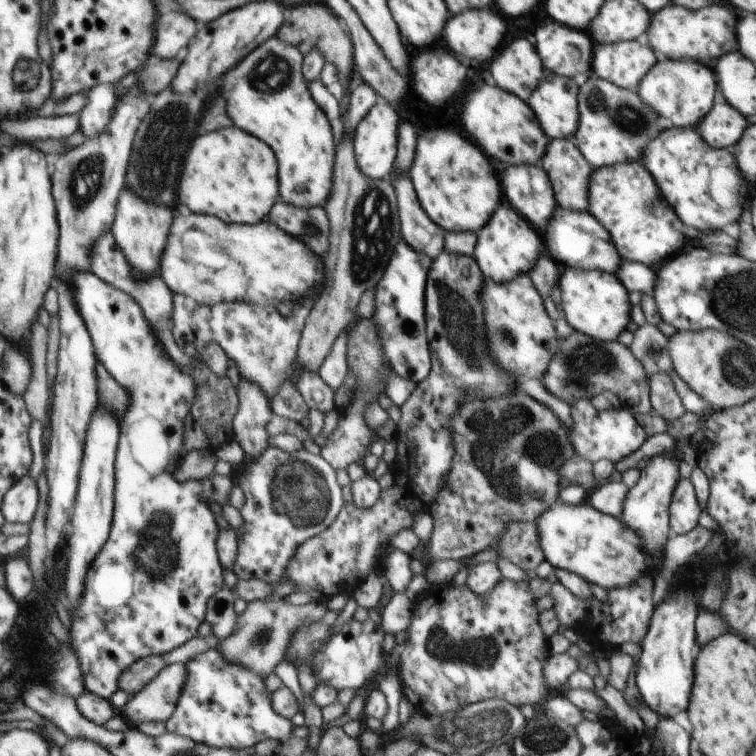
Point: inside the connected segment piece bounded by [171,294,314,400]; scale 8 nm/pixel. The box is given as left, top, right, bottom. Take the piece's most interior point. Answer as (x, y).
(263, 343)

